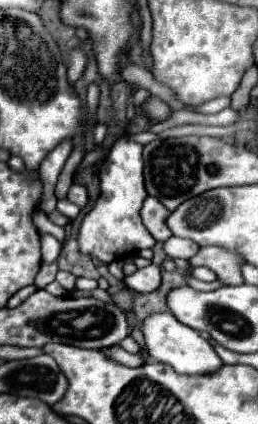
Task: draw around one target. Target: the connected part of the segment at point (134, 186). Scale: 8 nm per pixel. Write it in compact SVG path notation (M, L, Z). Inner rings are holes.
M119 139L109 151L107 159L101 165L101 197L95 203L95 209L85 215L79 225L77 243L79 251L85 255L95 255L101 263L109 265L111 261L131 257L141 249L151 249L155 239L141 223L141 207L147 199L147 191L143 185L143 147L139 143L131 143Z

